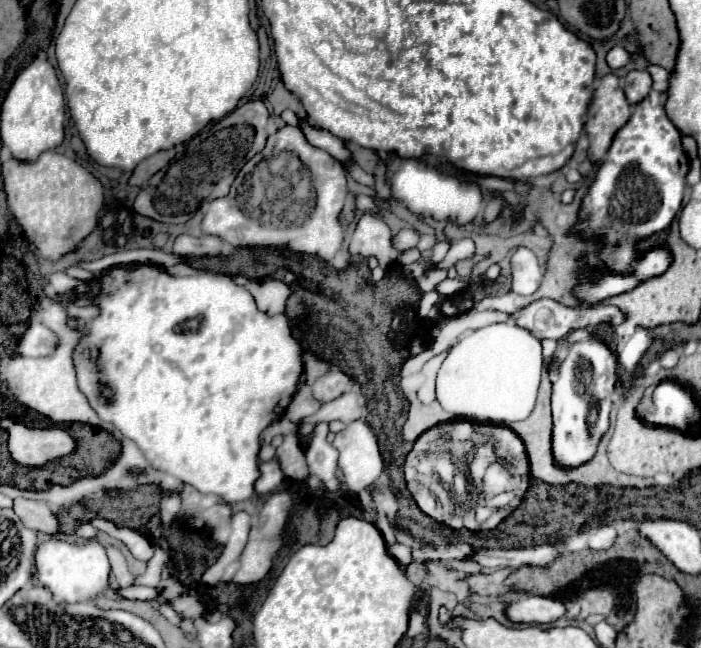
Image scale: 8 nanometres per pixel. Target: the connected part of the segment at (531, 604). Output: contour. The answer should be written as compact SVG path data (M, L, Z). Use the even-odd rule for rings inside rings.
M527 596L513 600L505 608L505 616L519 624L551 624L565 614L565 606L543 596Z

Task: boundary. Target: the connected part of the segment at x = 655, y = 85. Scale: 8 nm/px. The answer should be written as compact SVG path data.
M650 64L647 67L648 72L652 77L652 89L659 93L659 86L661 86L661 80L667 80L667 88L668 88L668 73L665 69L660 66L656 66Z

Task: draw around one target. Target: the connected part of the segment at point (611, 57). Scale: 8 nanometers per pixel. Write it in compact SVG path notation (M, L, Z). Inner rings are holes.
M615 46L609 54L607 54L607 64L611 66L611 68L621 68L621 66L625 66L629 62L629 54L625 52L625 48L621 48L621 46Z

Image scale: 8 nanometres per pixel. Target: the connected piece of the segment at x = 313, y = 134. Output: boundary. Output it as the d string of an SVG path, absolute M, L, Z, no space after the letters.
M301 122L301 130L303 130L303 134L305 134L305 138L307 138L307 142L309 142L311 146L329 152L329 154L331 154L335 160L339 160L341 164L347 164L347 162L349 162L351 154L349 154L349 150L345 148L345 144L343 144L337 136L333 136L333 134L325 132L325 130L313 128L313 126L305 124L305 122Z

